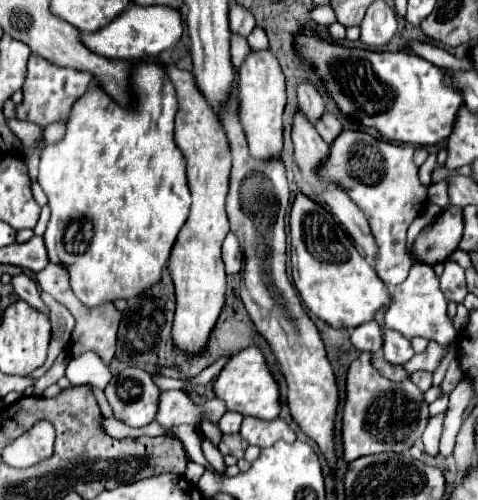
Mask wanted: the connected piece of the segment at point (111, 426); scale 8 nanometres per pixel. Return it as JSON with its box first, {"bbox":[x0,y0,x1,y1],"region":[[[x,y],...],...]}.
{"bbox":[103,419,135,439],"region":[[[103,419],[103,431],[107,435],[111,435],[111,437],[121,437],[121,439],[123,437],[135,437],[135,429],[125,427],[119,421],[115,421],[115,419]]]}

